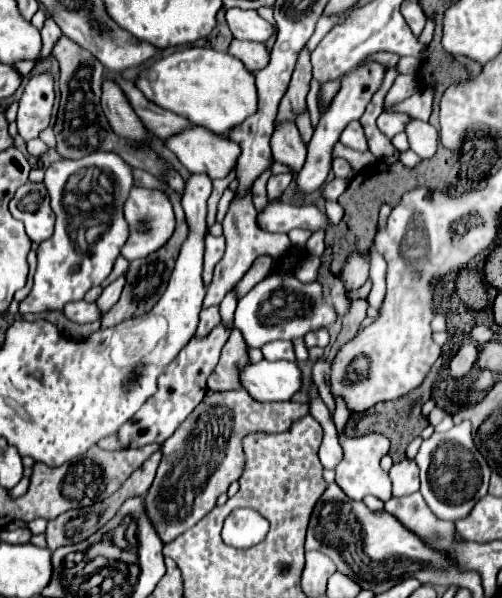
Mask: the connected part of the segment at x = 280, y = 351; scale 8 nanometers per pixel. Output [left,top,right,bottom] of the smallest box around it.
[262,342,296,360]

